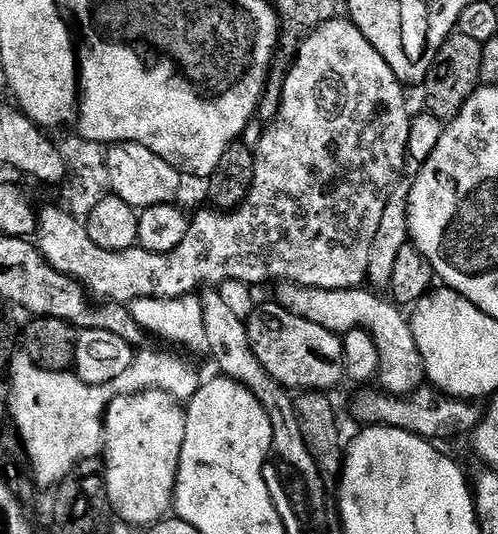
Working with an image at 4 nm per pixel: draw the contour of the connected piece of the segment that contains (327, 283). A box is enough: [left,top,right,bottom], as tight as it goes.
[53,18,412,304]

